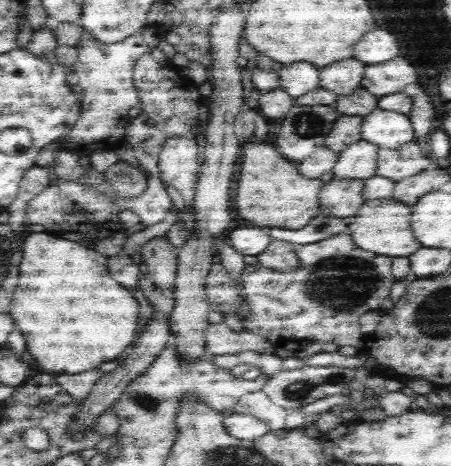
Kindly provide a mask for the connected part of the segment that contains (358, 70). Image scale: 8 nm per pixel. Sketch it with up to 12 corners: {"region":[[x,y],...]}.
{"region":[[345,59],[321,69],[321,87],[351,95],[365,63]]}

